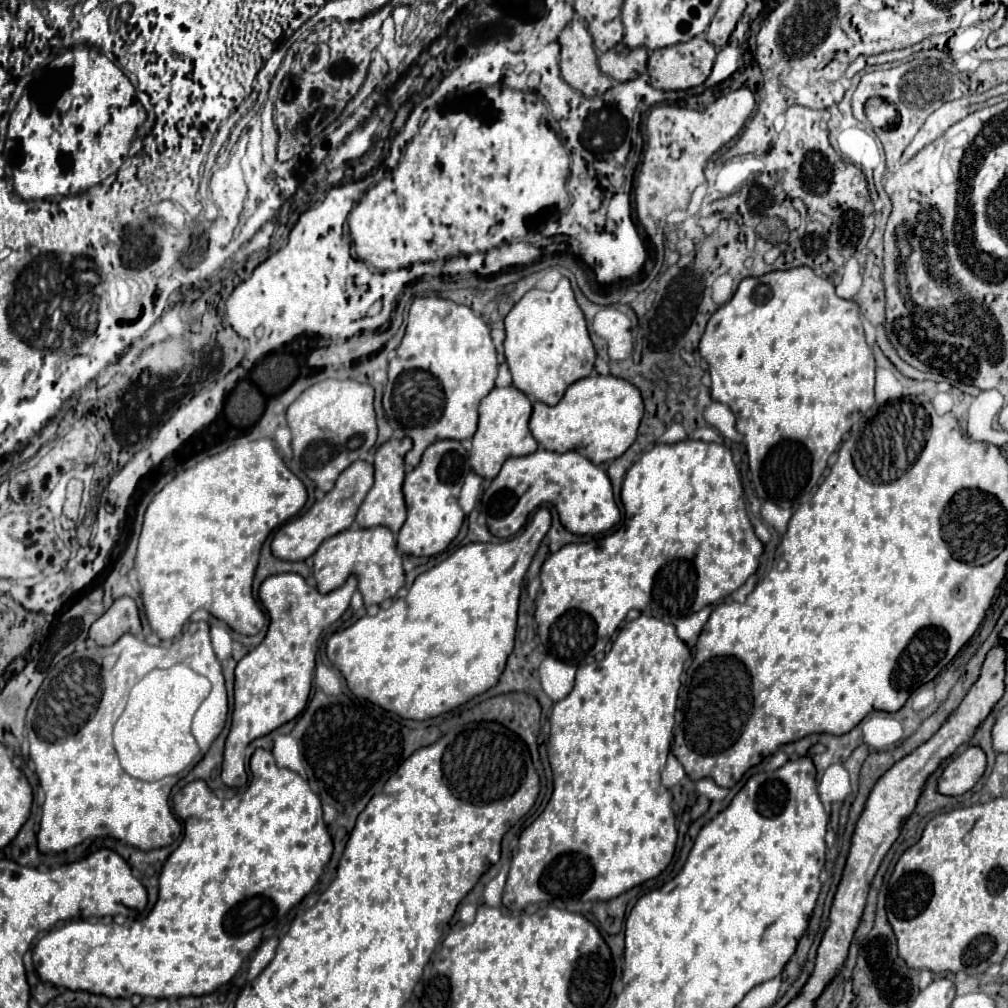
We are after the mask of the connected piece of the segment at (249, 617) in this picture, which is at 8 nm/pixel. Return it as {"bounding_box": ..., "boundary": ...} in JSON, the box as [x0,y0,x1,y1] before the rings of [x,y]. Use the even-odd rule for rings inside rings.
{"bounding_box":[135,438,307,640],"boundary":[[[271,438],[229,446],[167,482],[147,506],[135,558],[143,608],[151,630],[161,640],[173,640],[181,634],[185,620],[189,620],[195,610],[205,608],[215,618],[227,622],[231,630],[247,636],[257,634],[265,626],[265,614],[251,592],[259,550],[265,538],[277,526],[299,514],[305,502],[307,492],[303,482],[285,466]]]}

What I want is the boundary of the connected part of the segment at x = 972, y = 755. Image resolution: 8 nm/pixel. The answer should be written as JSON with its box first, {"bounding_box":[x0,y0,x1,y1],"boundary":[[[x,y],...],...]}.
{"bounding_box":[937,746,985,796],"boundary":[[[971,746],[947,764],[937,780],[937,792],[945,796],[965,794],[985,772],[985,754],[981,748]]]}

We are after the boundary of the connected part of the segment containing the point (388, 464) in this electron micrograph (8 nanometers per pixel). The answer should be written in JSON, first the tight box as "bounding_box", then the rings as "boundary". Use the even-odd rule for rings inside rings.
{"bounding_box":[355,438,413,534],"boundary":[[[403,438],[403,440],[387,440],[385,444],[379,446],[379,450],[375,452],[375,484],[369,490],[365,502],[361,504],[355,522],[361,528],[373,528],[373,526],[385,526],[389,530],[393,530],[393,534],[397,534],[405,522],[405,500],[403,500],[403,478],[405,478],[405,454],[411,450],[413,442],[411,438]]]}

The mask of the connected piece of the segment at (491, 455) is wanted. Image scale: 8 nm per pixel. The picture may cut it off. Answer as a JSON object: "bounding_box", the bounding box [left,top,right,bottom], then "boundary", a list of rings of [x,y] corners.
{"bounding_box":[469,386,537,480],"boundary":[[[515,386],[493,388],[481,400],[479,426],[473,436],[473,448],[469,452],[471,466],[479,476],[493,480],[499,474],[499,470],[507,458],[527,456],[537,450],[537,442],[529,432],[529,418],[531,418],[531,400]]]}

